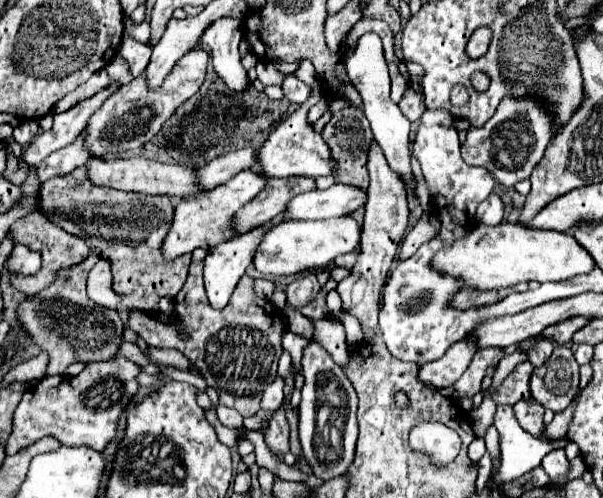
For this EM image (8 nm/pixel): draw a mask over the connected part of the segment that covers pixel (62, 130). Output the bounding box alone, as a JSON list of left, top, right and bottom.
[21,81,119,165]

